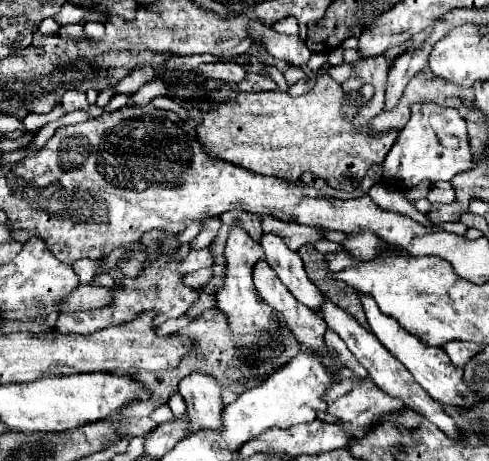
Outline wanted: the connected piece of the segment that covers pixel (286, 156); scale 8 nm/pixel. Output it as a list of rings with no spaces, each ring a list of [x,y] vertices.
[[[327,73],[319,75],[315,87],[301,97],[291,97],[281,91],[263,93],[239,93],[237,97],[209,109],[195,133],[205,153],[215,159],[241,165],[259,175],[275,175],[295,181],[305,171],[323,177],[331,187],[341,191],[353,191],[371,165],[385,159],[397,133],[383,137],[369,137],[369,125],[355,129],[353,119],[343,119],[343,101],[357,101],[363,107],[359,91],[349,95]]]

